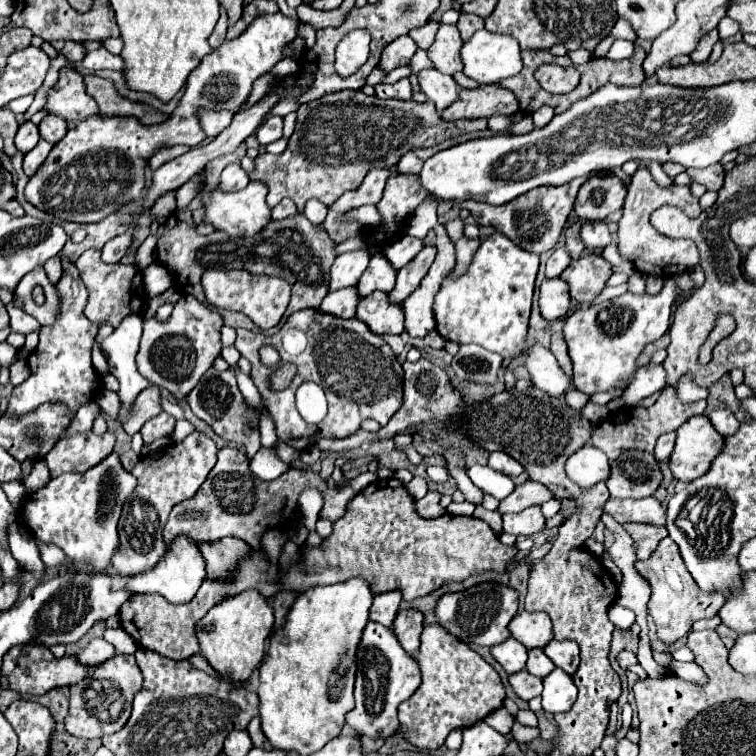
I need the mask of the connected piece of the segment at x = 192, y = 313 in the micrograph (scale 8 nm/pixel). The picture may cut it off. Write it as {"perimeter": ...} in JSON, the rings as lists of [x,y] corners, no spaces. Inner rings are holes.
{"perimeter":[[[181,296],[165,322],[159,322],[157,318],[145,320],[141,348],[137,354],[139,372],[147,372],[147,380],[153,386],[165,388],[177,400],[187,398],[221,354],[221,326],[223,318],[219,312],[193,296]]]}

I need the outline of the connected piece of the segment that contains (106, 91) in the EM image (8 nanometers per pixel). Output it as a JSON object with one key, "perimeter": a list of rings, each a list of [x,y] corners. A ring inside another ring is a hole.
{"perimeter":[[[89,74],[89,76],[85,76],[85,88],[87,88],[87,94],[97,102],[99,116],[133,116],[141,124],[143,122],[161,122],[161,120],[165,120],[165,116],[155,112],[153,108],[121,98],[115,92],[113,84],[105,78]]]}

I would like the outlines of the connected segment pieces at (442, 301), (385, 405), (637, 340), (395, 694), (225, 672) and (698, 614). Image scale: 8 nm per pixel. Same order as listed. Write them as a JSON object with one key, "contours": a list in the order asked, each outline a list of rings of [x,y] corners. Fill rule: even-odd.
{"contours":[[[[493,232],[481,240],[469,268],[461,276],[455,276],[455,270],[447,272],[433,302],[437,332],[445,340],[457,344],[477,344],[489,352],[495,348],[497,354],[501,354],[501,348],[517,348],[521,356],[527,348],[529,310],[537,268],[537,254],[521,250],[501,232]]],[[[317,310],[295,312],[291,314],[291,318],[287,318],[287,322],[293,324],[293,328],[299,328],[301,332],[305,332],[307,336],[307,348],[297,356],[287,354],[281,342],[269,342],[267,336],[261,332],[249,332],[239,328],[237,342],[235,342],[235,348],[251,362],[251,380],[255,382],[261,394],[265,410],[275,422],[277,438],[293,446],[295,450],[305,450],[307,446],[313,446],[317,438],[351,436],[365,418],[371,418],[379,422],[379,426],[385,426],[391,420],[391,416],[397,412],[403,400],[403,368],[393,356],[383,336],[373,334],[363,322],[357,322],[357,318],[341,322],[341,318],[329,318],[329,314],[317,314]],[[263,344],[275,346],[283,362],[297,364],[297,374],[291,386],[281,392],[269,390],[267,378],[271,374],[271,368],[261,364],[261,358],[259,358],[259,350]],[[303,382],[319,384],[329,400],[329,412],[319,424],[307,424],[297,414],[295,390]]],[[[669,278],[657,296],[625,292],[615,300],[575,310],[563,326],[563,336],[573,362],[573,386],[585,394],[595,394],[617,386],[621,380],[631,382],[635,360],[643,348],[669,330],[671,306],[677,298],[675,280]]],[[[369,622],[361,646],[357,650],[357,682],[355,682],[355,708],[347,714],[347,724],[361,736],[391,738],[397,734],[397,706],[407,700],[421,684],[421,670],[413,656],[401,650],[391,628]]],[[[245,590],[213,606],[195,626],[195,636],[207,664],[225,680],[247,682],[265,656],[265,640],[273,630],[273,608],[261,594]]],[[[663,538],[659,542],[659,546],[655,548],[655,552],[647,560],[637,562],[637,572],[651,586],[651,598],[649,598],[647,608],[655,620],[657,638],[663,640],[665,644],[671,644],[671,642],[683,638],[691,630],[693,622],[697,622],[701,618],[715,616],[725,602],[725,596],[719,592],[707,594],[707,592],[699,590],[699,586],[693,582],[689,570],[685,568],[685,564],[681,560],[677,544],[671,538]]]]}

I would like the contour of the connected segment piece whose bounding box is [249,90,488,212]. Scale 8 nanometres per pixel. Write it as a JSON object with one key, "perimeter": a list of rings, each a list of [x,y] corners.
{"perimeter":[[[343,90],[303,104],[297,110],[297,128],[289,140],[289,148],[279,156],[257,156],[255,170],[249,174],[249,178],[261,180],[269,186],[267,204],[271,208],[283,198],[291,198],[297,204],[299,212],[303,212],[305,202],[311,198],[317,198],[325,206],[331,206],[343,192],[357,190],[371,168],[389,168],[397,164],[399,158],[409,150],[433,146],[461,134],[485,130],[488,128],[487,123],[486,118],[446,122],[436,112],[433,102],[417,104],[413,100],[381,100],[377,96],[365,96],[361,90]]]}

